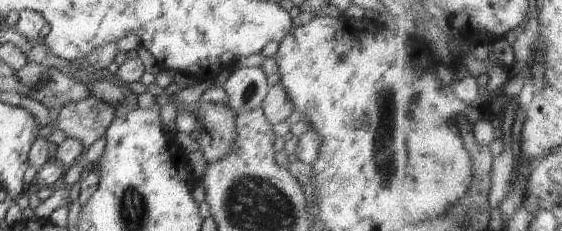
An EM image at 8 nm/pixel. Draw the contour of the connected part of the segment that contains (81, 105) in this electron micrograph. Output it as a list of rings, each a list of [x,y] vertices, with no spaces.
[[[92,95],[65,104],[59,111],[55,129],[62,130],[67,138],[80,141],[85,149],[104,135],[115,119],[115,107]]]

